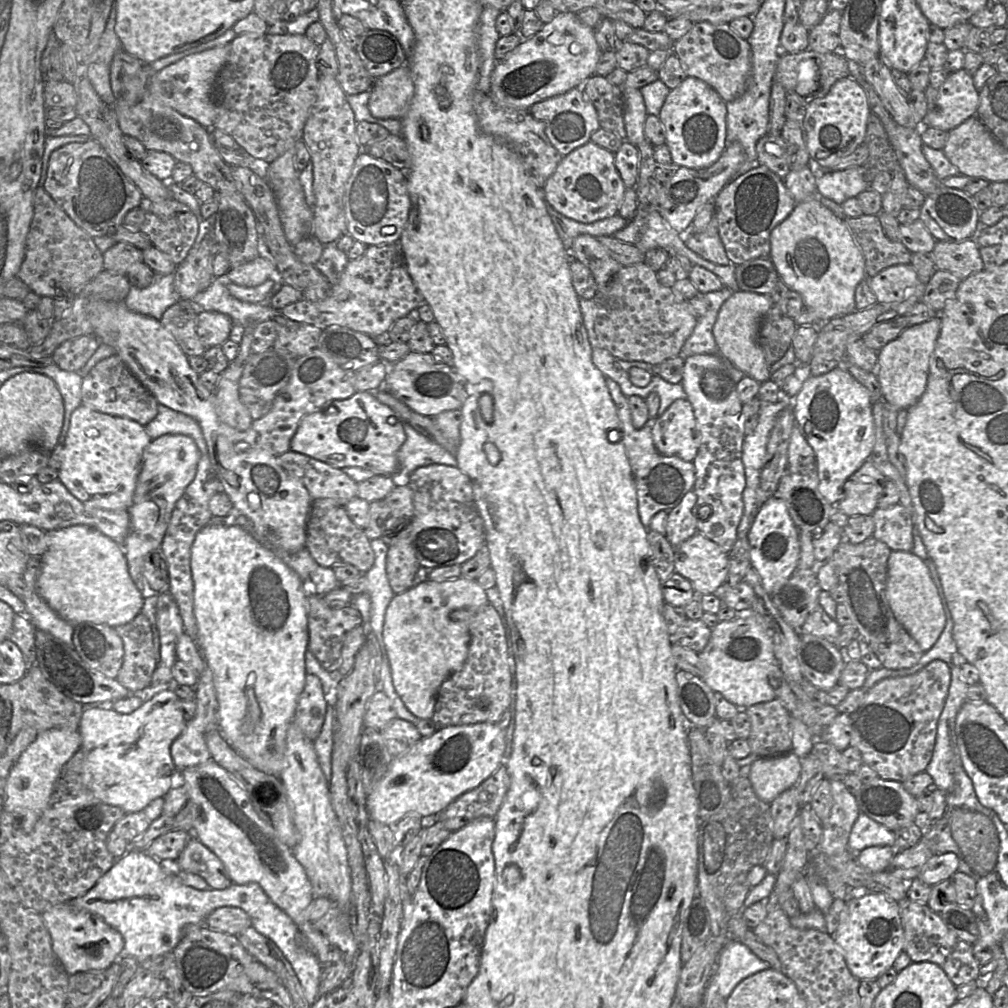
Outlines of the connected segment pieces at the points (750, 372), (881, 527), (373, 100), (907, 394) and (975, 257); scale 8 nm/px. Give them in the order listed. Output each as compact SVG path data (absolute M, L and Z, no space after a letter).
M734 291L723 303L713 327L713 335L719 354L745 375L762 383L770 379L770 369L765 354L759 344L759 330L764 315L775 305L772 296L748 292Z
M900 503L889 508L876 508L871 515L875 523L873 537L893 551L912 552L914 516Z
M408 65L375 79L370 91L368 107L374 117L401 119L414 96L414 82Z
M938 315L921 324L907 327L878 351L877 378L884 402L902 410L911 408L920 400L927 388L931 358L940 331L941 319Z
M975 239L961 242L937 241L932 257L937 270L951 272L961 280L984 269Z

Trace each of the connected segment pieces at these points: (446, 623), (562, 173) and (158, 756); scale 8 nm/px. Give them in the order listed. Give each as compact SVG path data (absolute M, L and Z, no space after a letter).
M463 577L443 582L426 580L405 592L395 594L390 601L385 611L382 636L392 682L406 708L416 717L432 719L439 687L451 674L460 671L467 659L470 643L468 625L462 621L453 621L450 614L458 609L478 610L487 604L486 590L477 581Z
M588 141L562 158L542 191L545 202L557 212L589 224L618 214L626 187L615 167L615 154Z
M169 688L157 692L130 714L85 706L78 728L85 755L83 783L99 800L120 807L125 814L143 811L151 801L164 797L176 783L178 773L170 747L185 725L180 698Z

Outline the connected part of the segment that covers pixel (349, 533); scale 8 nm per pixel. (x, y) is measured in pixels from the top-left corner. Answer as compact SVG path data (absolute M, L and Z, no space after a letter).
M331 498L313 500L307 521L305 547L318 565L327 568L350 564L361 573L366 573L375 561L370 540L364 530L351 521L344 506Z

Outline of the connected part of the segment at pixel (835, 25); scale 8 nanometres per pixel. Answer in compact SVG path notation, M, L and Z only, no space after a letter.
M830 9L822 21L809 32L809 49L819 53L841 51L840 25L842 12Z

